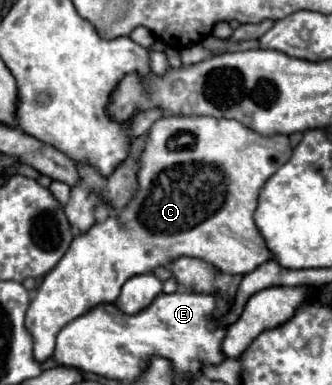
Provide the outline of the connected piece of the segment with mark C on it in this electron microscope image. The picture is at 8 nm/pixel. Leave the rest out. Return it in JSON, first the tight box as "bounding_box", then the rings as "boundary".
{"bounding_box":[25,115,293,363],"boundary":[[[169,115],[157,119],[151,125],[145,147],[139,155],[137,191],[129,205],[119,215],[97,221],[85,233],[79,233],[71,241],[61,261],[45,275],[43,283],[37,287],[37,293],[33,295],[25,317],[25,325],[35,341],[35,359],[39,363],[49,359],[53,355],[57,331],[61,331],[69,319],[83,315],[99,303],[113,303],[121,293],[125,279],[133,275],[151,273],[157,267],[169,267],[177,257],[183,255],[203,259],[209,265],[231,275],[251,273],[261,263],[273,259],[253,223],[253,211],[257,207],[257,191],[263,187],[265,179],[269,179],[269,175],[273,175],[273,171],[277,171],[277,167],[289,159],[291,151],[293,149],[289,145],[289,137],[263,137],[233,119],[185,115]]]}

